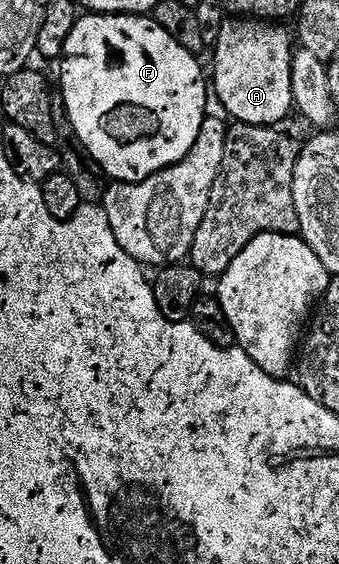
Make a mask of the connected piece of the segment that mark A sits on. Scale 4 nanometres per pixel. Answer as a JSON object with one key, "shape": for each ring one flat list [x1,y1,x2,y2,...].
{"shape":[[250,17,229,21,217,35,217,52,213,55,211,87,216,102,218,99,225,106,224,114,237,123,277,127,295,111,291,83,294,36,290,28,288,31,285,25,273,21]]}

